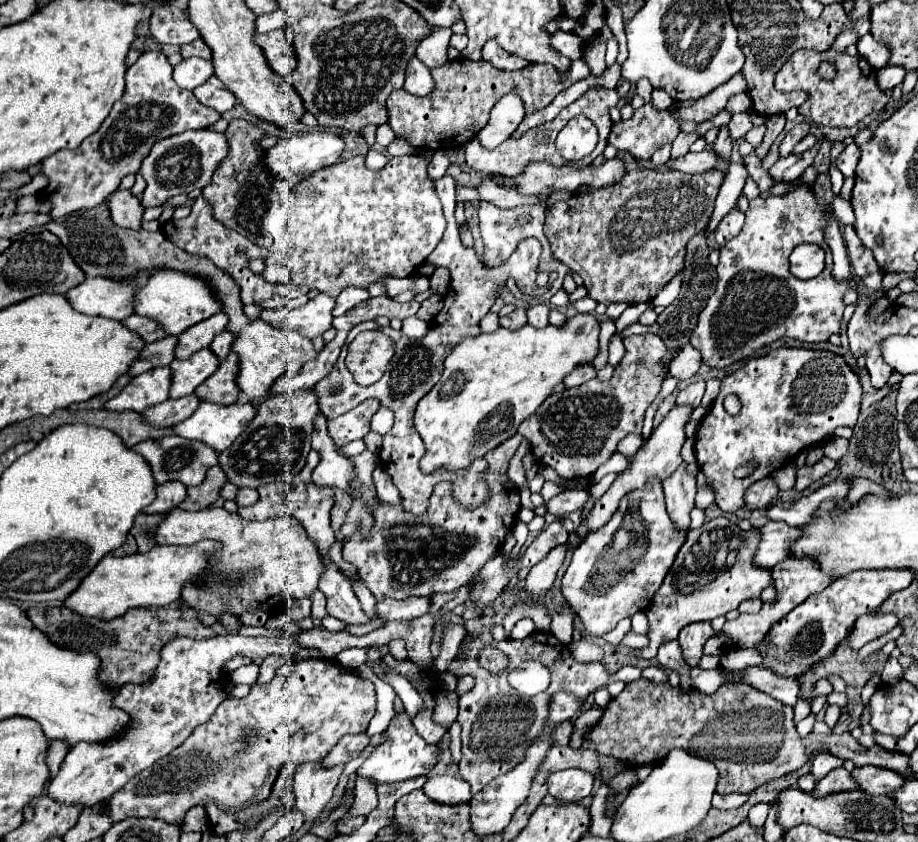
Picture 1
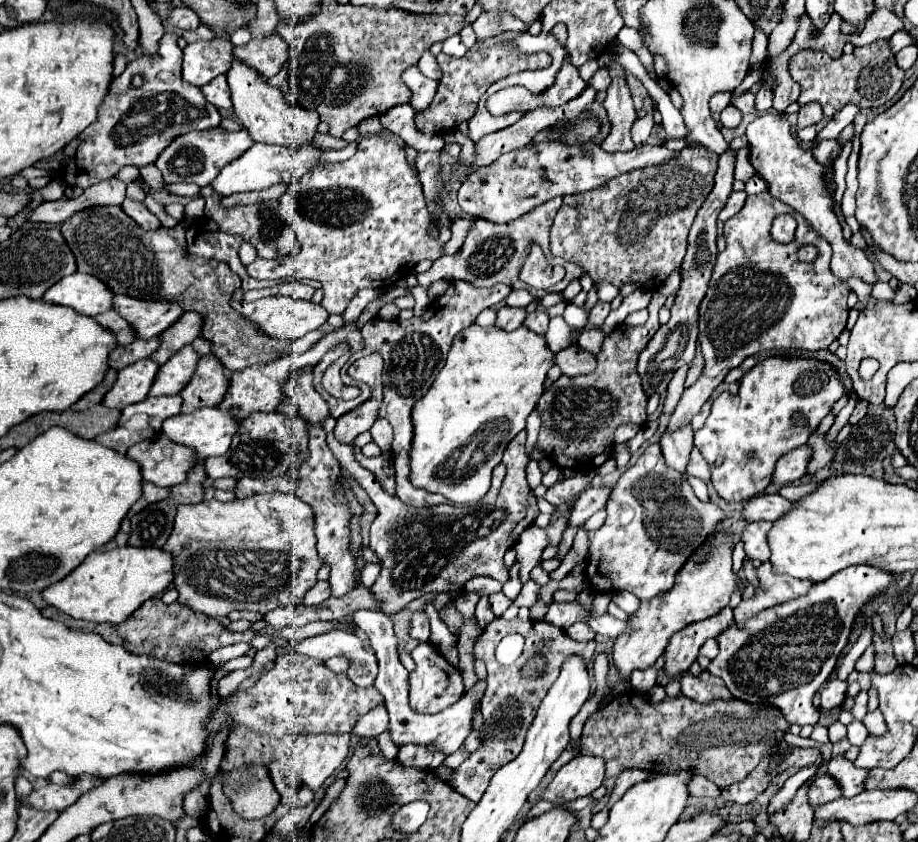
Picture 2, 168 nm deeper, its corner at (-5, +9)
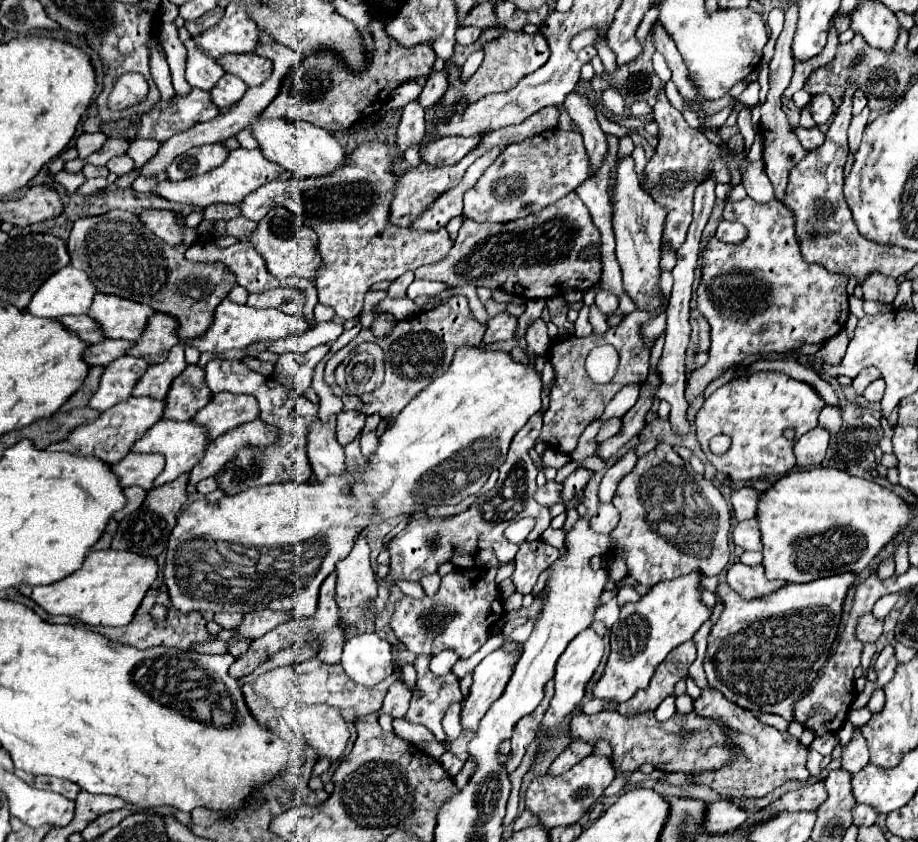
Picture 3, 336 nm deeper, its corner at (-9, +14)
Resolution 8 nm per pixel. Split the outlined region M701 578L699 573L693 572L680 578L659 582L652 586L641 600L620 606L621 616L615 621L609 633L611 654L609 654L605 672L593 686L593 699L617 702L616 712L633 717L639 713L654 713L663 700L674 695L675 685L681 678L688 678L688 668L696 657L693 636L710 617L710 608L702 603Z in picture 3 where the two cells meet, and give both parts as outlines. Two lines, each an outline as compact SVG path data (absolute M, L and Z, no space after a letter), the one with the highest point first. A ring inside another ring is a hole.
M693 572L659 582L641 600L620 606L621 616L609 633L611 654L605 672L593 686L593 699L617 704L630 700L638 690L649 687L655 671L671 650L693 639L695 632L710 617L710 608L702 603L701 578L699 573Z
M693 640L683 642L669 652L665 661L655 671L649 687L638 690L630 700L617 704L616 712L624 716L637 716L639 713L655 712L663 700L674 695L675 685L681 678L688 678L688 668L696 657Z

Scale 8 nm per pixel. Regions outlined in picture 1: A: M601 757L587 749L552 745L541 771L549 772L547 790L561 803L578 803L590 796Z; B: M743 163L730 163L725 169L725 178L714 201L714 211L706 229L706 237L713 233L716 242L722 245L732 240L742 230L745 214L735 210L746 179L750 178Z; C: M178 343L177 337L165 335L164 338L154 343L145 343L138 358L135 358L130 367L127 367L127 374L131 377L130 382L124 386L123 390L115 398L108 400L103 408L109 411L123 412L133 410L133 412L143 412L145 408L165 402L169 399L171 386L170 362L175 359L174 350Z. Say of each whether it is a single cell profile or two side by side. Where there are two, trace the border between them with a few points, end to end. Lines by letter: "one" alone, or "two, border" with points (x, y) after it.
A: two, border (549, 773), (574, 767), (584, 769), (594, 775)
B: two, border (733, 209), (715, 226), (713, 233)
C: two, border (168, 366), (158, 365), (131, 377)

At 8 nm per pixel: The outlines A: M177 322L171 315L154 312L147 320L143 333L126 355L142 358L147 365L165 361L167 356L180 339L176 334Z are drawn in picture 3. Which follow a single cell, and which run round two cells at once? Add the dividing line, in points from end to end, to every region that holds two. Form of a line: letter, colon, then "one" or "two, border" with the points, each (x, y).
A: one

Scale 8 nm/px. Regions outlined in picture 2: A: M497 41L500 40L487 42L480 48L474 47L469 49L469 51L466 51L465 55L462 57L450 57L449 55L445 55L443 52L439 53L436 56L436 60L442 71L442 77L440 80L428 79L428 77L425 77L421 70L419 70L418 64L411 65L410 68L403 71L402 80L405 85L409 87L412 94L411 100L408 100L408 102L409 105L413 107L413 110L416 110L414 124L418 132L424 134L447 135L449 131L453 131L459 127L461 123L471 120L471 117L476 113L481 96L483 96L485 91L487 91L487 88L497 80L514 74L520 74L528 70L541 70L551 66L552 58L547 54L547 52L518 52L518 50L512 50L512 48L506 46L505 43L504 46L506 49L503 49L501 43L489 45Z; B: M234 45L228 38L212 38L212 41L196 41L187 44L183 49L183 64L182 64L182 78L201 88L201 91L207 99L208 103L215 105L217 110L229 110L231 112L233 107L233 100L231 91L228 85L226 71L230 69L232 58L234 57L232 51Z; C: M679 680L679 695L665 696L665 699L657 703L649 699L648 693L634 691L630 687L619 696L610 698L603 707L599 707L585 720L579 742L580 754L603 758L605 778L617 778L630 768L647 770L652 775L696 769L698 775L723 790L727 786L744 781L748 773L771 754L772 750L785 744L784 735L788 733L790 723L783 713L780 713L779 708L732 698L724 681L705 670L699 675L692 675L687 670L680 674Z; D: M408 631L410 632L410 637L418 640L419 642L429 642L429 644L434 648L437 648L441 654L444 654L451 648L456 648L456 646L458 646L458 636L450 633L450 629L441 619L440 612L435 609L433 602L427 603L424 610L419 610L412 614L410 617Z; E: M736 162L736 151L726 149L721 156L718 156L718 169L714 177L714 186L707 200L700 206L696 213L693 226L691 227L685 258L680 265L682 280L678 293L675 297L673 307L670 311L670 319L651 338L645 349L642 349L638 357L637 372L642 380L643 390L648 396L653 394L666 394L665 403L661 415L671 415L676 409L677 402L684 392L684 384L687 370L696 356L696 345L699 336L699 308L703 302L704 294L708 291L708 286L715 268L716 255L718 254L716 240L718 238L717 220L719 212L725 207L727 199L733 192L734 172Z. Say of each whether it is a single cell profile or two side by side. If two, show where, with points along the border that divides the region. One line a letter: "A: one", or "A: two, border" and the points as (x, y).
A: two, border (440, 80), (430, 103), (425, 108), (416, 112)
B: two, border (225, 74), (218, 74), (200, 87)
C: two, border (680, 693), (682, 692), (692, 699), (704, 703), (718, 698), (731, 698)
D: two, border (424, 609), (429, 620), (429, 641)
E: two, border (689, 364), (683, 364), (672, 374), (665, 391), (666, 393)

